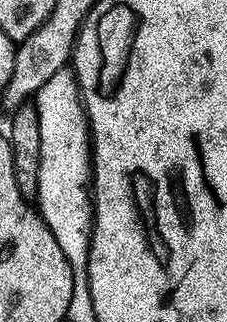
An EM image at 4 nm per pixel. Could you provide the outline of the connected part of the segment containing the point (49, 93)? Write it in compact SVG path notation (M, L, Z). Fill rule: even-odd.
M63 70L52 74L36 93L40 118L40 168L36 207L42 221L52 230L60 250L75 273L86 271L92 231L92 137L75 73Z

